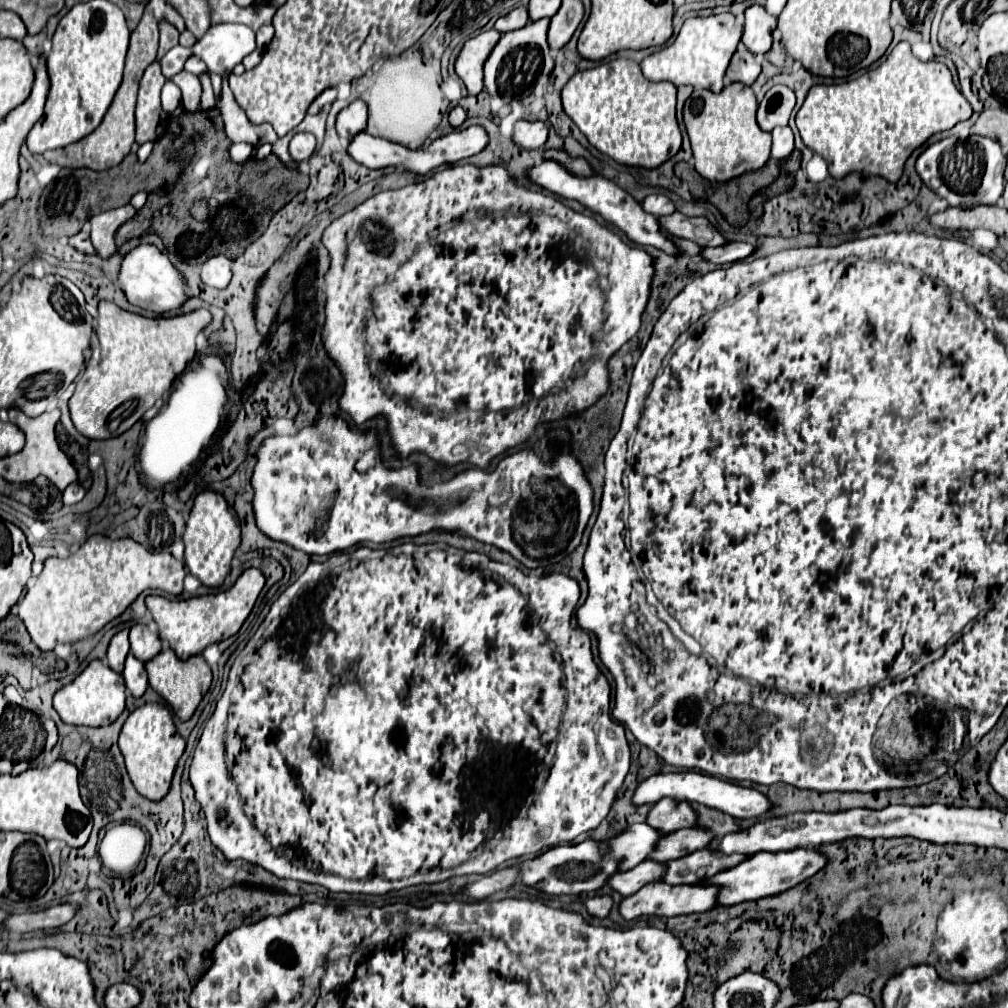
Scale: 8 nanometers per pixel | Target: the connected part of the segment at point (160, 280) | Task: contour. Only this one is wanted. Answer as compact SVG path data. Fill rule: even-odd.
M138 245L124 257L122 267L120 267L120 283L122 283L122 291L126 293L126 297L132 305L138 305L138 307L154 311L154 313L174 311L174 309L182 307L188 299L188 295L184 291L186 279L184 279L182 271L178 271L172 265L172 261L162 251L158 251L154 245Z

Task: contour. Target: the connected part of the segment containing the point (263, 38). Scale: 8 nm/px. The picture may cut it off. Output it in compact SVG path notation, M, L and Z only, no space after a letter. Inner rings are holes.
M262 25L262 27L256 31L256 43L258 43L258 49L264 49L264 45L270 41L272 35L274 35L274 27L272 27L272 25Z

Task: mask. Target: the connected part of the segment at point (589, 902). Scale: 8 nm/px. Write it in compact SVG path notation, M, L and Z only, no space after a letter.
M592 897L592 899L586 899L584 901L584 905L586 905L586 911L592 915L592 917L606 917L608 915L608 911L610 911L610 907L612 907L612 899L610 897Z

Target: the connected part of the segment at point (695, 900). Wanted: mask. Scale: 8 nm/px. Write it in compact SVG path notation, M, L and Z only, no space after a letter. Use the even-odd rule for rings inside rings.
M652 881L638 889L638 893L624 897L618 903L618 913L622 919L630 921L640 915L656 915L656 917L672 917L672 915L688 915L688 913L702 913L716 907L716 893L718 889L712 885L666 885L664 881Z

